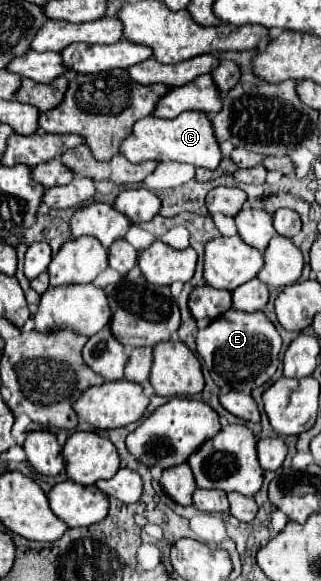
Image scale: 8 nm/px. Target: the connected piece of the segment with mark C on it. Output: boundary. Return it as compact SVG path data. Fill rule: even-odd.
M185 111L175 119L161 119L155 115L143 117L135 123L131 139L123 141L123 155L131 163L143 163L143 161L179 161L179 163L191 163L195 167L205 169L217 169L217 165L223 159L219 141L215 137L215 129L203 111Z

